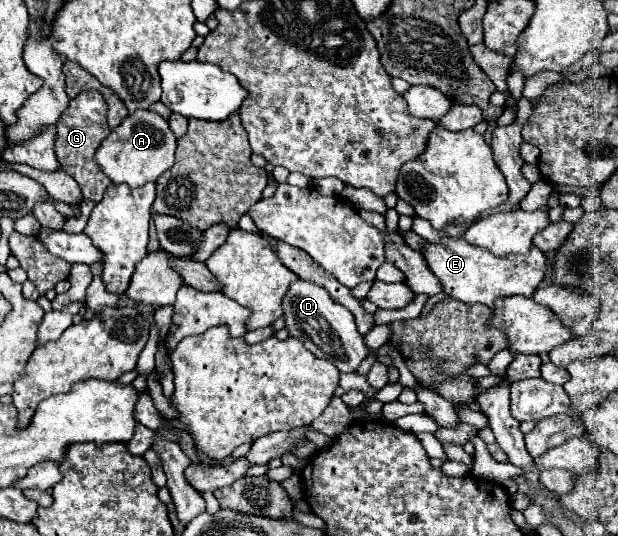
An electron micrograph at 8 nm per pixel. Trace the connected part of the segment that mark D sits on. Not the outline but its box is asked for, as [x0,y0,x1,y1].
[282,279,368,371]

